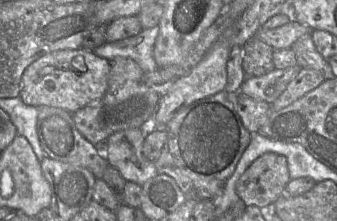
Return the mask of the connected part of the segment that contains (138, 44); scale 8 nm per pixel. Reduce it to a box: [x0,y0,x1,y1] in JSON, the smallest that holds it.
[93,26,159,73]

